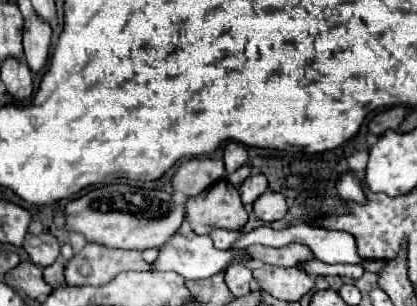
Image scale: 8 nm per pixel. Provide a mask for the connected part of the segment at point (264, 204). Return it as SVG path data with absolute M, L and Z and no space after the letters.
M269 190L253 202L253 214L263 222L281 220L287 214L287 200L283 194Z

